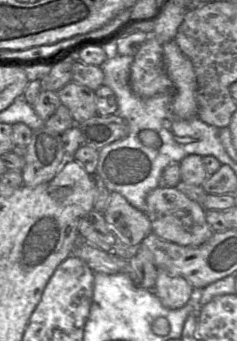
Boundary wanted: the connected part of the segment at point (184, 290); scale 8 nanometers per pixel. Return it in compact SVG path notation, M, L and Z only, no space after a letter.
M157 269L153 292L166 308L179 309L189 302L193 287L185 278Z

